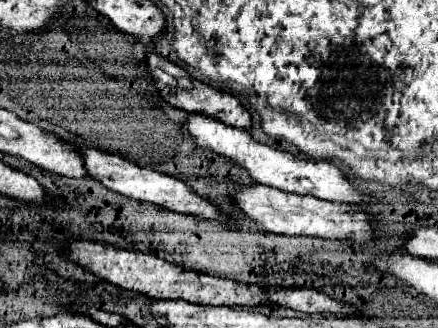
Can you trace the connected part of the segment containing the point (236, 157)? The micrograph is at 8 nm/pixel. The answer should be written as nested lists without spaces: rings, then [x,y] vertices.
[[[185,112],[185,126],[189,130],[189,136],[193,138],[193,142],[201,148],[211,150],[213,154],[225,158],[227,162],[231,162],[237,168],[243,168],[245,172],[249,172],[249,176],[257,182],[257,184],[265,184],[265,186],[273,186],[285,192],[293,192],[293,194],[311,194],[315,198],[321,200],[329,200],[329,202],[349,202],[349,204],[365,204],[369,202],[369,196],[365,196],[361,190],[355,190],[347,178],[343,178],[341,170],[325,160],[315,162],[309,158],[299,158],[287,150],[281,148],[273,148],[267,144],[257,142],[249,130],[245,128],[235,128],[229,126],[213,116],[207,116],[203,112]]]

